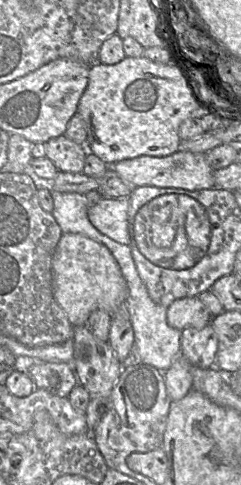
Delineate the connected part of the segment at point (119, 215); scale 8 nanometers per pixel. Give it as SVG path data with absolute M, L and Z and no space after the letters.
M102 197L96 205L88 208L87 215L99 232L118 243L130 245L128 210L128 197Z

